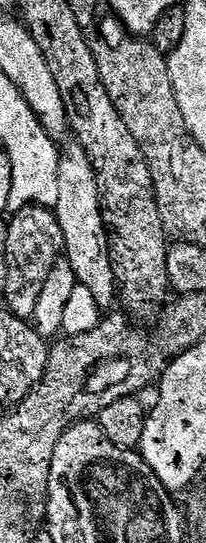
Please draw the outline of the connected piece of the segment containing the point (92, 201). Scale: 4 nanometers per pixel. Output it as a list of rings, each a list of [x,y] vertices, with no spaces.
[[[76,141],[61,148],[56,173],[56,201],[52,208],[58,218],[65,262],[70,264],[77,286],[89,289],[96,297],[96,305],[110,309],[118,295],[118,283],[110,260],[110,240],[98,192],[96,173],[92,169],[86,150]]]

